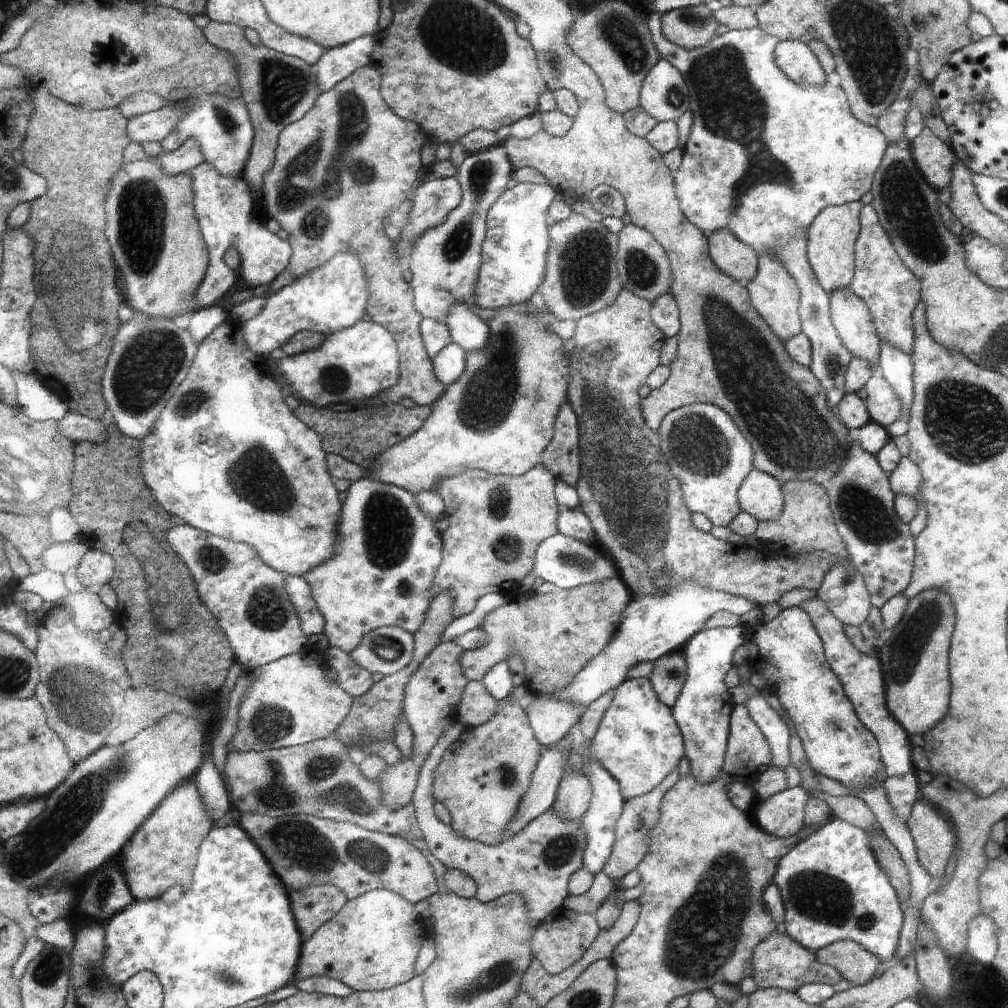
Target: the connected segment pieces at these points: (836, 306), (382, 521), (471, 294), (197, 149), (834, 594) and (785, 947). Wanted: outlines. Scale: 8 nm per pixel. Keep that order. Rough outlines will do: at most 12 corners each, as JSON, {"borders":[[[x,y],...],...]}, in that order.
{"borders":[[[849,287],[830,292],[831,318],[853,358],[878,366],[868,305]],[[364,478],[303,574],[329,646],[414,636],[442,562],[411,491]],[[502,143],[467,153],[460,204],[411,240],[421,318],[475,302],[487,214],[512,172]],[[192,137],[160,160],[169,175],[191,173],[208,161]],[[844,549],[817,596],[844,625],[872,607],[864,575]],[[787,936],[753,951],[755,985],[795,992],[841,974]]]}

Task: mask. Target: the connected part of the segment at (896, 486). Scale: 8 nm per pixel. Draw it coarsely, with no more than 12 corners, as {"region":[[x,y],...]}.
{"region":[[910,457],[890,474],[895,494],[913,496],[920,506],[922,476]]}

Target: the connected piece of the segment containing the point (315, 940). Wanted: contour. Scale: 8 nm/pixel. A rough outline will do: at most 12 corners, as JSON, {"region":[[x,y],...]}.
{"region":[[403,895],[347,899],[304,946],[304,976],[352,990],[414,977],[429,920]]}

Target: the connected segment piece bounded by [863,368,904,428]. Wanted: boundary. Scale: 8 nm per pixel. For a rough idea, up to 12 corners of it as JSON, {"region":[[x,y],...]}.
{"region":[[878,368],[863,388],[872,421],[885,428],[904,417]]}

